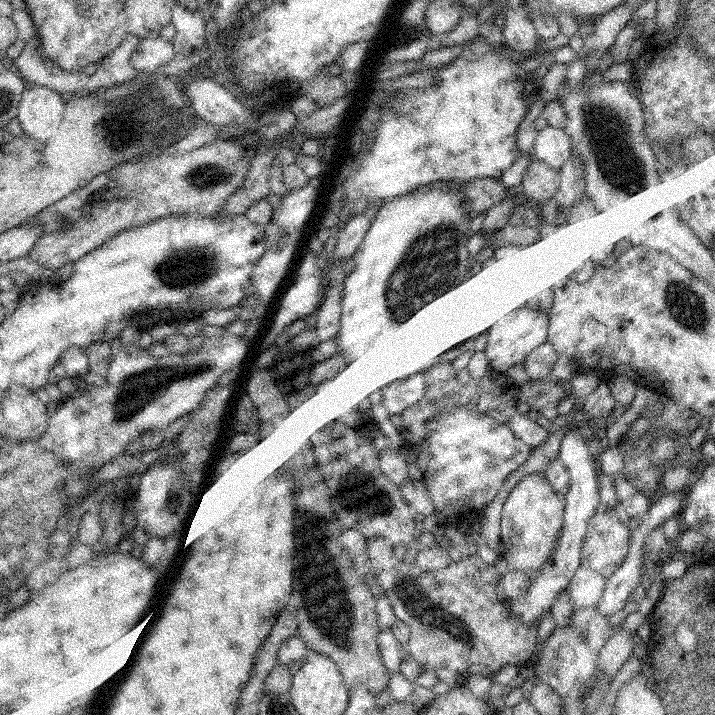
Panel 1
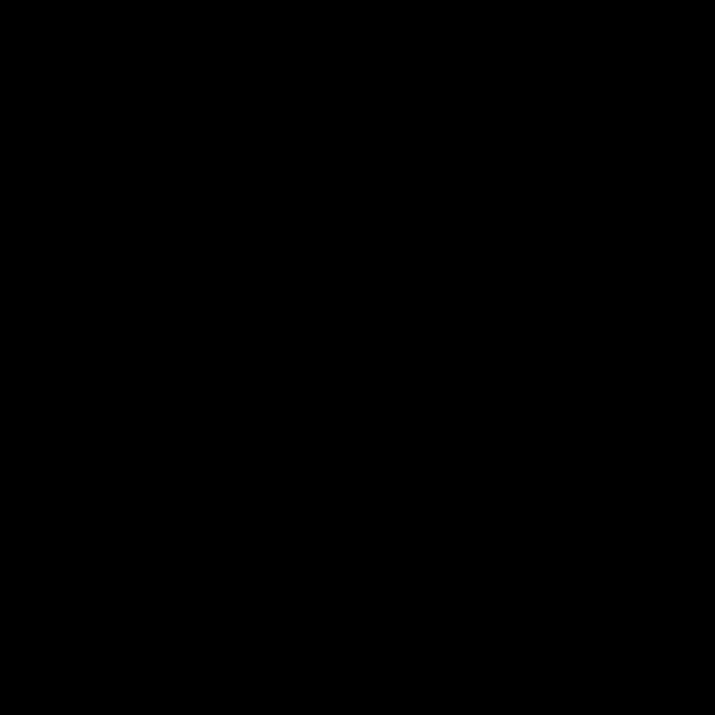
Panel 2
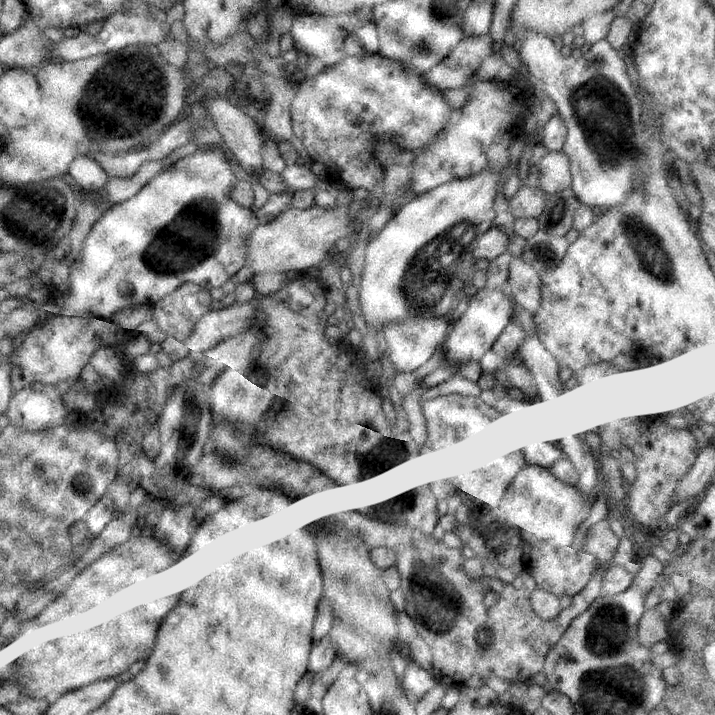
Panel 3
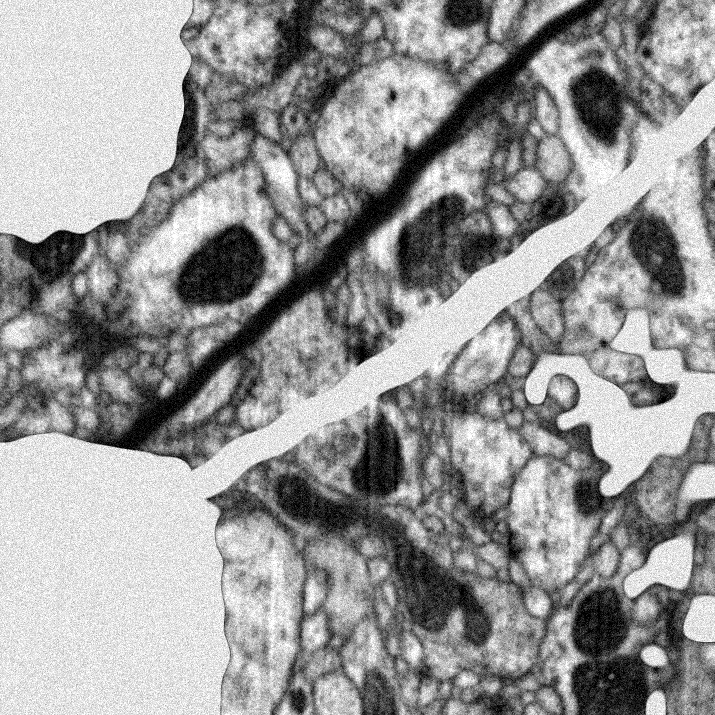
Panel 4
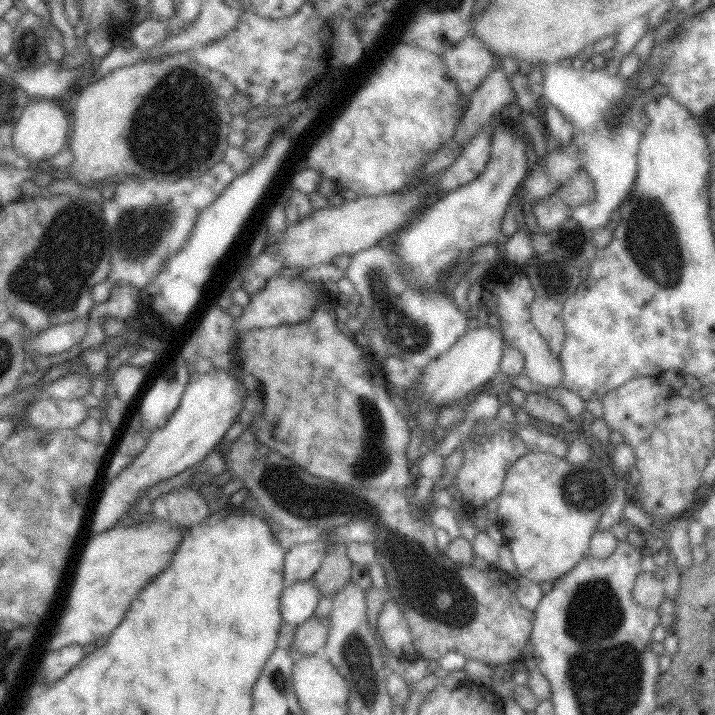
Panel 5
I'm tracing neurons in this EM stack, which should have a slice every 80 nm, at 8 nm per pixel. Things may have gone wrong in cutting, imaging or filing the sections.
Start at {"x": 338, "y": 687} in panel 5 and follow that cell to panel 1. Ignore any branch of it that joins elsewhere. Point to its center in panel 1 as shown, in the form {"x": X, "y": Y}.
{"x": 318, "y": 693}

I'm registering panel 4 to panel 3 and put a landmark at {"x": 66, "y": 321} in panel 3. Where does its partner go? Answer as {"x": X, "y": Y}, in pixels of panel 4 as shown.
{"x": 62, "y": 334}

